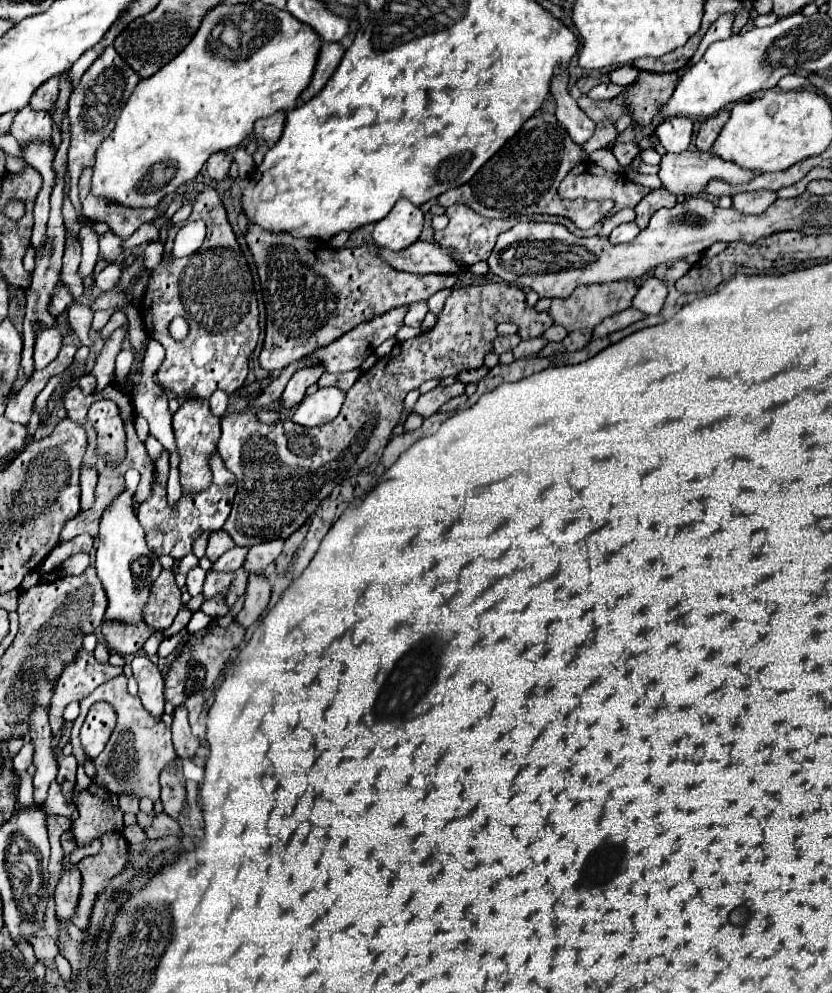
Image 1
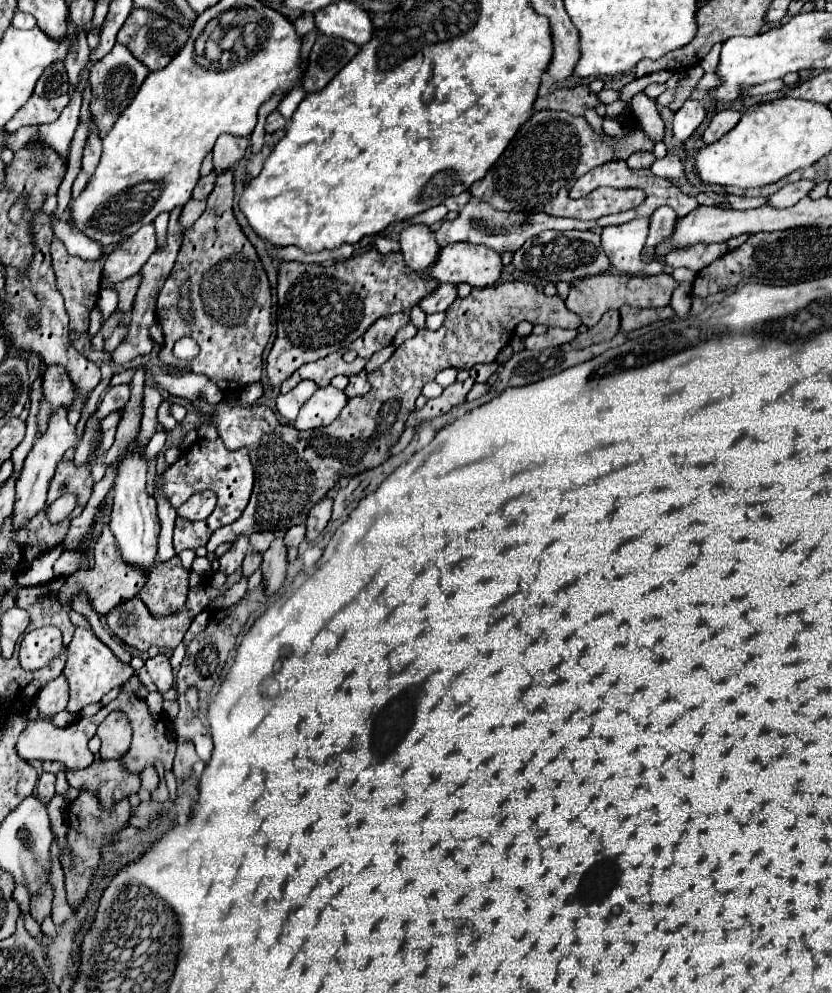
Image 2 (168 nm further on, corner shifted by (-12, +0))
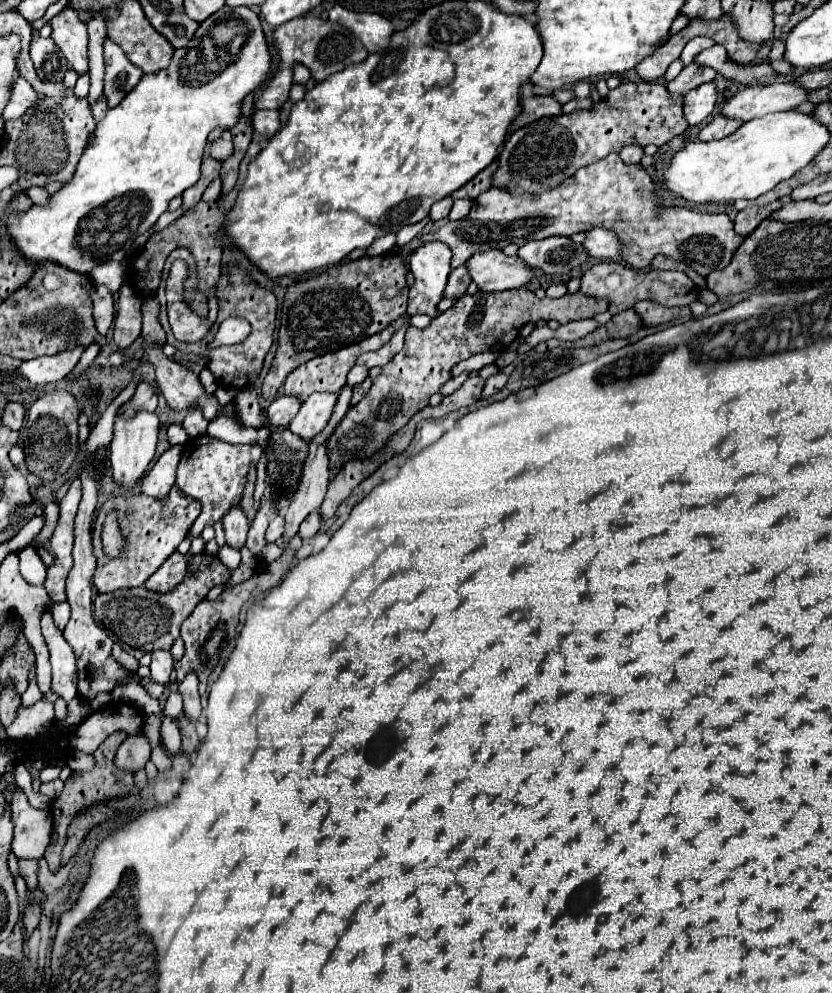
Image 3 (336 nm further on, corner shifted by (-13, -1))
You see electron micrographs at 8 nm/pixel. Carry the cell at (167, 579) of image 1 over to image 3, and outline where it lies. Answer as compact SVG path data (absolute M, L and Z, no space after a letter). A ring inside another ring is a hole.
M174 552L148 580L146 580L146 588L158 594L166 594L172 592L186 576L186 568L188 562L180 552Z

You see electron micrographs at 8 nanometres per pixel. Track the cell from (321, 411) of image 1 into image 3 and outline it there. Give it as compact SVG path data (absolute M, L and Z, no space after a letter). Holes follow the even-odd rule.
M314 392L314 394L310 394L302 402L300 412L296 414L296 418L292 420L290 430L294 434L302 436L304 440L312 440L330 422L336 400L338 400L338 394L330 394L330 392Z

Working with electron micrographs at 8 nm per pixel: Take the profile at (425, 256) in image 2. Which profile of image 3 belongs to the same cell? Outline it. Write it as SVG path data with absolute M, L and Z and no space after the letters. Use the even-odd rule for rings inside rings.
M428 242L416 248L410 256L410 270L414 272L416 284L410 290L410 302L408 302L408 316L414 314L428 314L436 316L436 304L442 300L442 290L446 286L446 278L450 274L450 248L442 242Z

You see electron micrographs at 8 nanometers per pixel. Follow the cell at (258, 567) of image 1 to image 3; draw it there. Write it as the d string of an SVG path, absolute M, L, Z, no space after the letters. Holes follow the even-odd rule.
M314 512L300 524L298 534L300 534L300 538L312 538L318 530L320 530L320 518L318 518L318 512Z

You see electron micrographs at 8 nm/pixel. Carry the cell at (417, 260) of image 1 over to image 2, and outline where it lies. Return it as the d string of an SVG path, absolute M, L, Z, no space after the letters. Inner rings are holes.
M453 243L441 249L431 275L437 281L469 283L471 287L491 287L503 273L501 255L495 249L473 243Z

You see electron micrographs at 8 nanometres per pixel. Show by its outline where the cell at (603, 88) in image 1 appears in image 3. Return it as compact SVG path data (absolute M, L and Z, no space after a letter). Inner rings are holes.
M692 62L690 66L686 66L672 82L666 84L668 92L672 98L682 98L686 92L690 92L694 86L700 86L704 82L712 82L716 76L716 72L712 68L704 68L696 62Z

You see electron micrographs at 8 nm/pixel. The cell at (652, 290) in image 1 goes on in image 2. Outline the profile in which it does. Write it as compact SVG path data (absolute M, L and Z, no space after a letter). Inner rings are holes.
M681 283L677 287L677 291L673 291L671 309L677 313L677 317L687 317L689 309L691 309L691 287L689 287L689 283Z

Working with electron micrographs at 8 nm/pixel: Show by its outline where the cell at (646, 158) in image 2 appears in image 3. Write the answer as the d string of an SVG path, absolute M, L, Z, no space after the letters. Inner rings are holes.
M624 146L620 150L620 158L626 162L626 164L638 164L644 156L644 150L640 146Z

